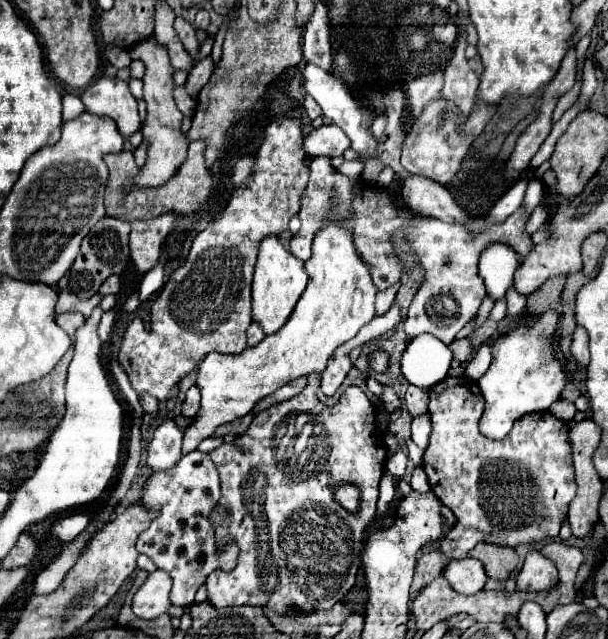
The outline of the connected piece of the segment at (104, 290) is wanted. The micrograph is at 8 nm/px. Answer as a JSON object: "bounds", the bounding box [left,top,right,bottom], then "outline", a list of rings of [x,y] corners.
{"bounds":[99,277,121,295],"outline":[[[109,277],[107,281],[105,281],[105,285],[99,289],[99,295],[117,295],[119,293],[119,289],[121,289],[121,283],[119,283],[119,277]]]}

